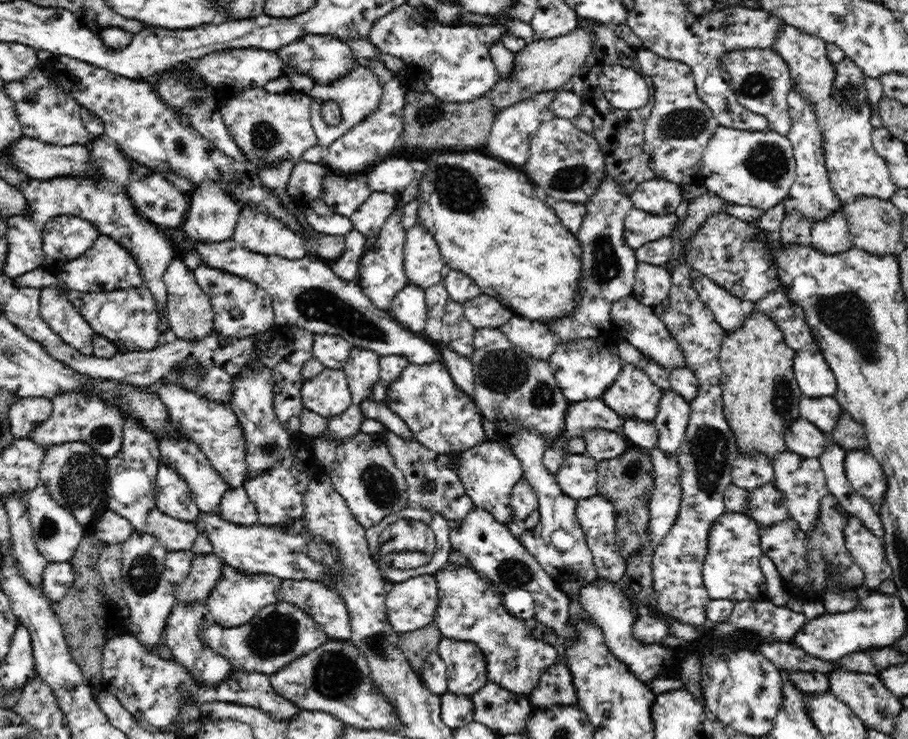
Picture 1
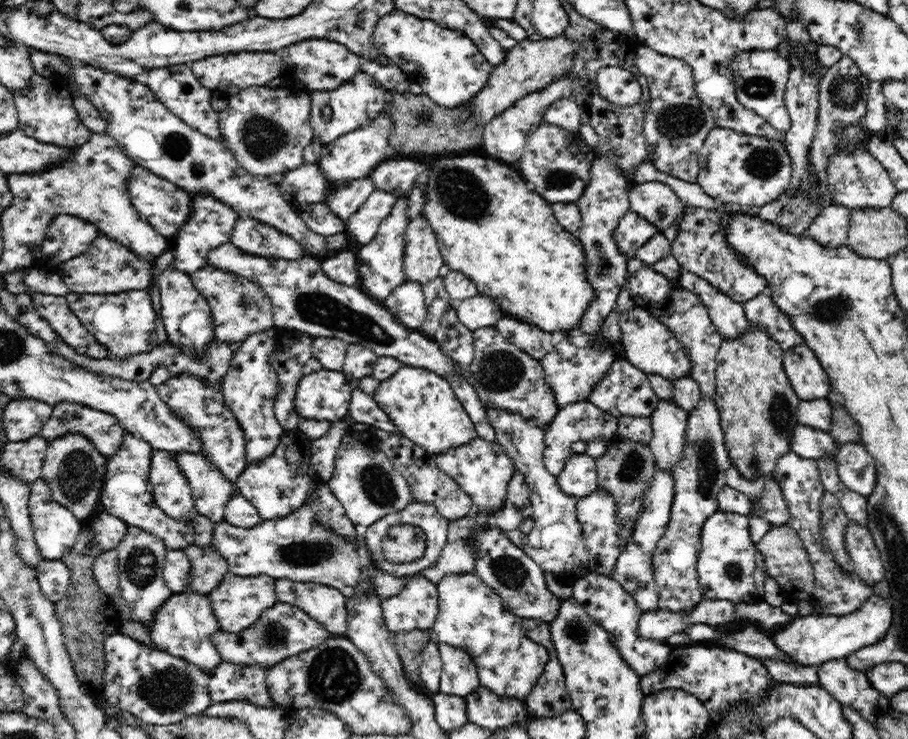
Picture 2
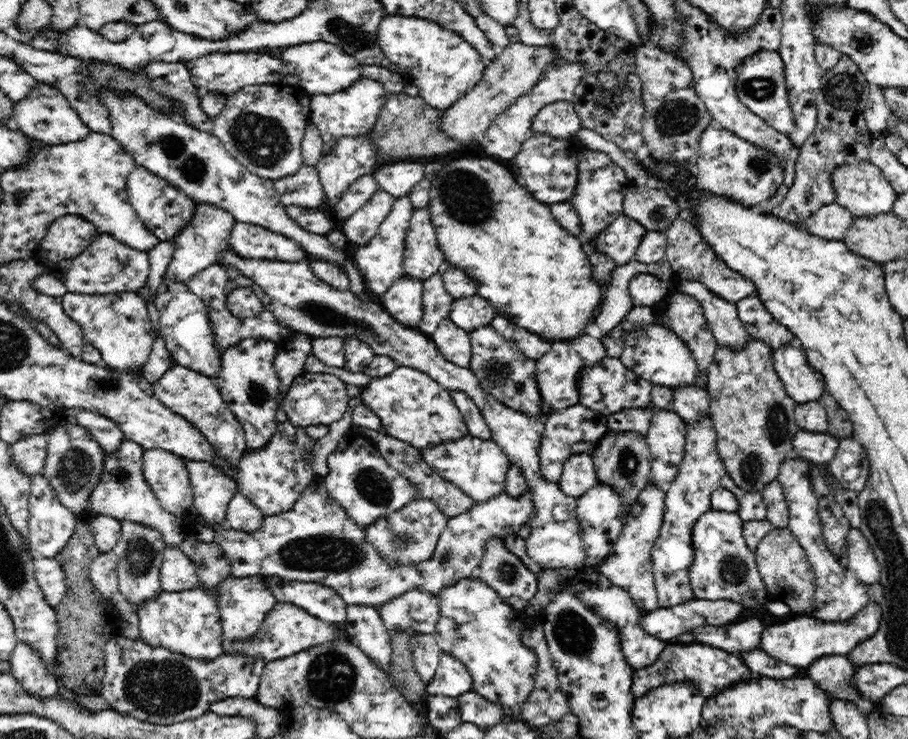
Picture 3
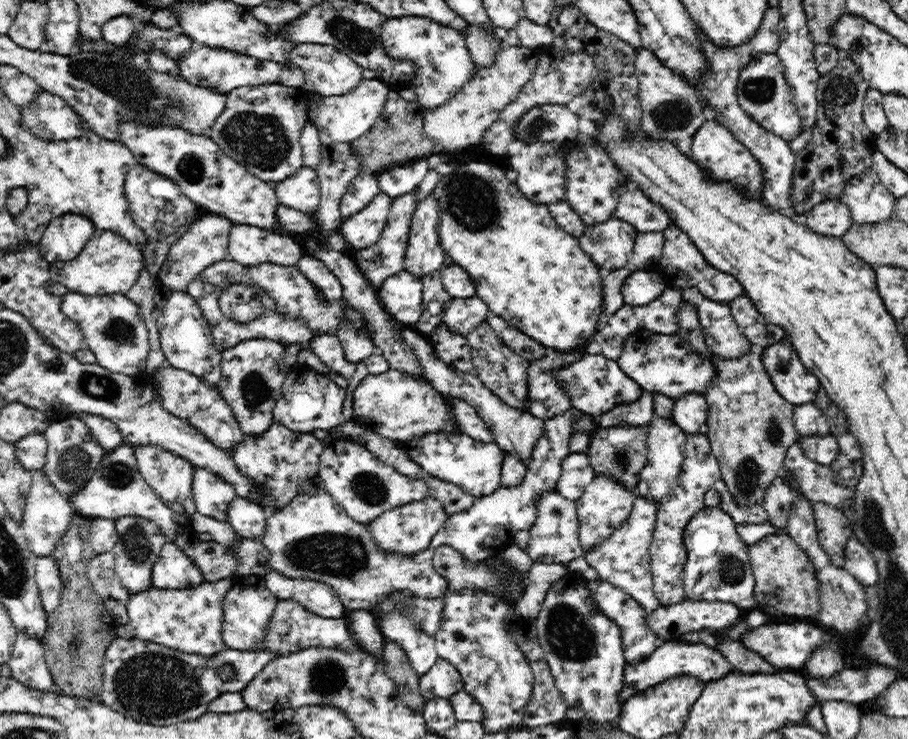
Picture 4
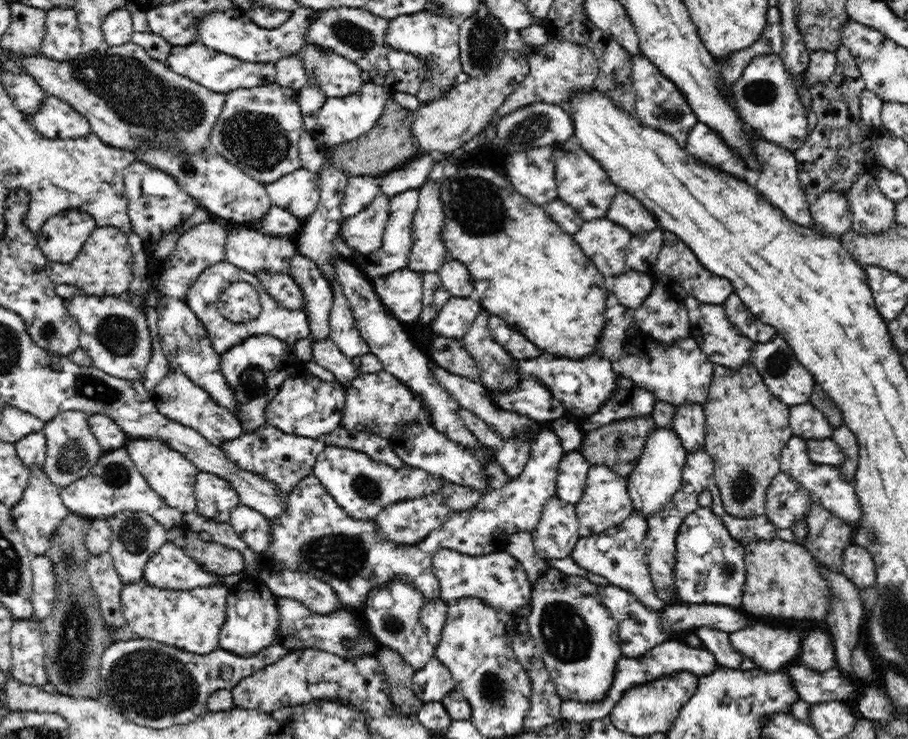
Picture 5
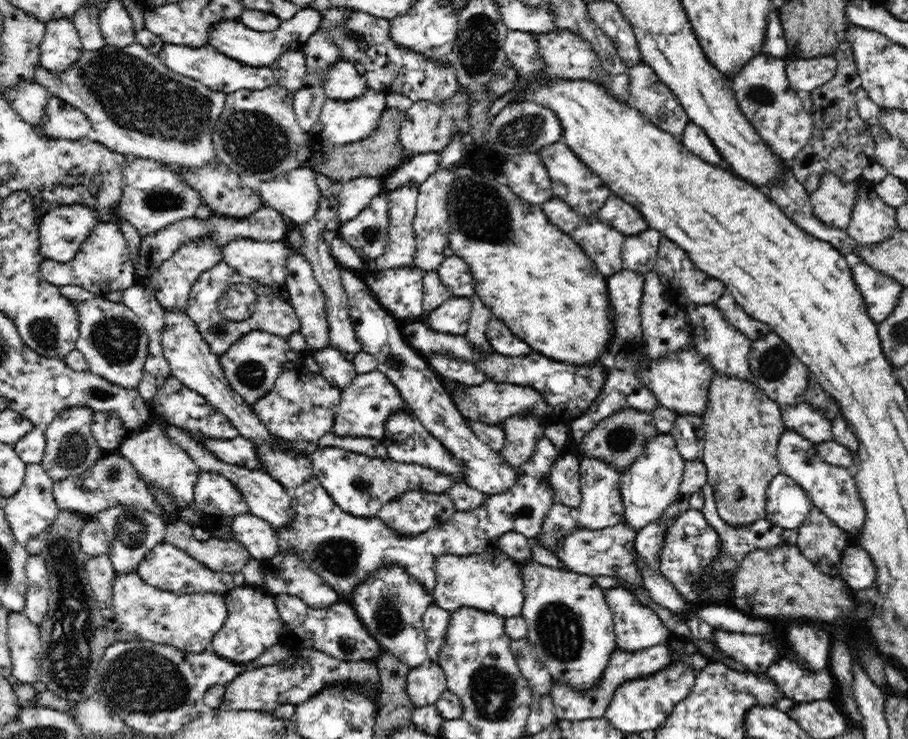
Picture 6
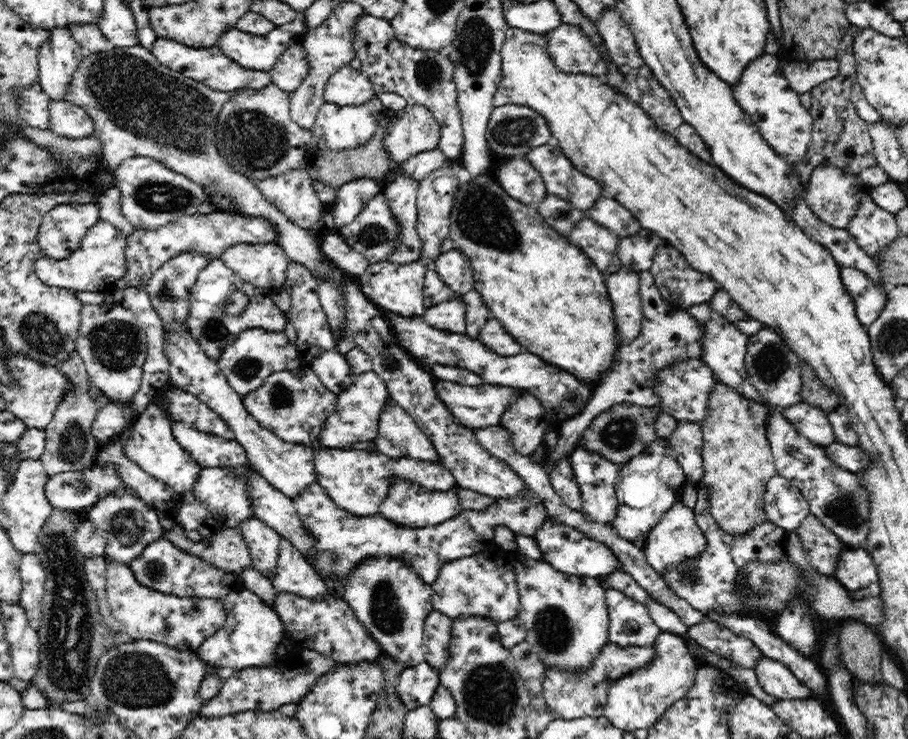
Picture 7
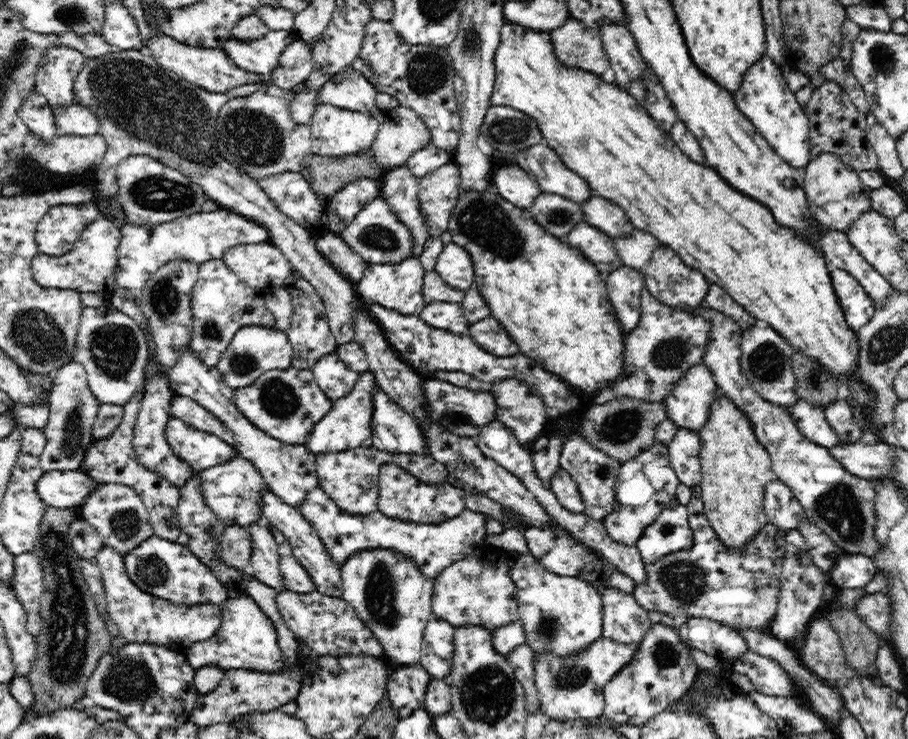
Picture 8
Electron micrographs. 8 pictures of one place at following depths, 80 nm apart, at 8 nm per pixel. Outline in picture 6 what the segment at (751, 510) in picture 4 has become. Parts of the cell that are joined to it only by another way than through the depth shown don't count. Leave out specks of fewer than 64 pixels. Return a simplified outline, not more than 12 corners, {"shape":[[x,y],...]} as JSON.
{"shape":[[706,484],[701,509],[720,537],[712,575],[735,573],[749,553],[786,544],[767,519],[732,527],[716,511]]}

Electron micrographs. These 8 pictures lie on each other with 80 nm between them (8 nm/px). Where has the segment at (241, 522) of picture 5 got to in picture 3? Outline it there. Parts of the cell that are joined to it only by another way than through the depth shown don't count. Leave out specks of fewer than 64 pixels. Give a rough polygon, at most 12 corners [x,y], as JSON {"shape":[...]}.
{"shape":[[241,492],[228,503],[228,528],[258,531],[266,516]]}

